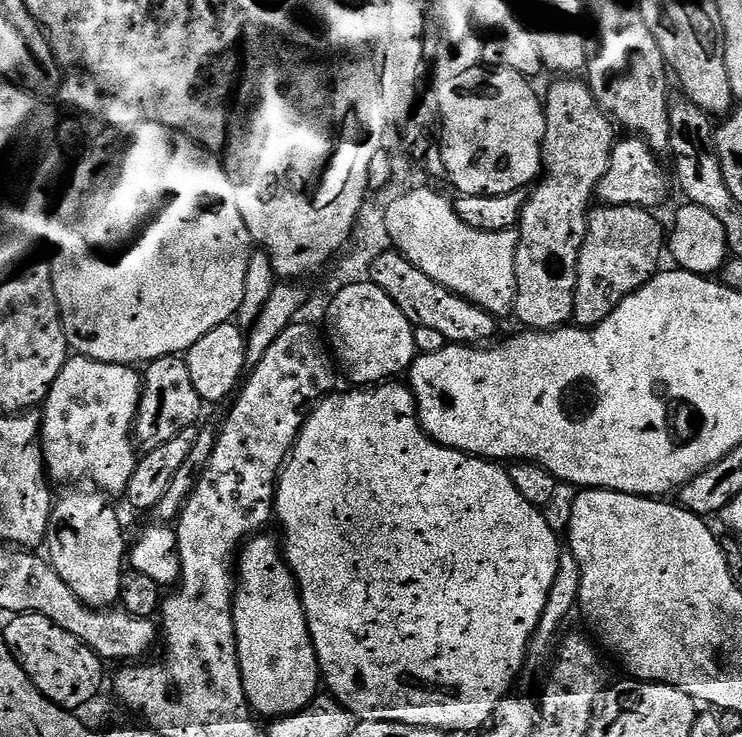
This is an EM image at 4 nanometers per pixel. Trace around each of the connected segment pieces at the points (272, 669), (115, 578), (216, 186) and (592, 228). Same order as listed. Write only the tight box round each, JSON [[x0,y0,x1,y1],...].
[[232,534,322,718],[47,490,126,610],[44,124,254,366],[574,206,666,328]]

